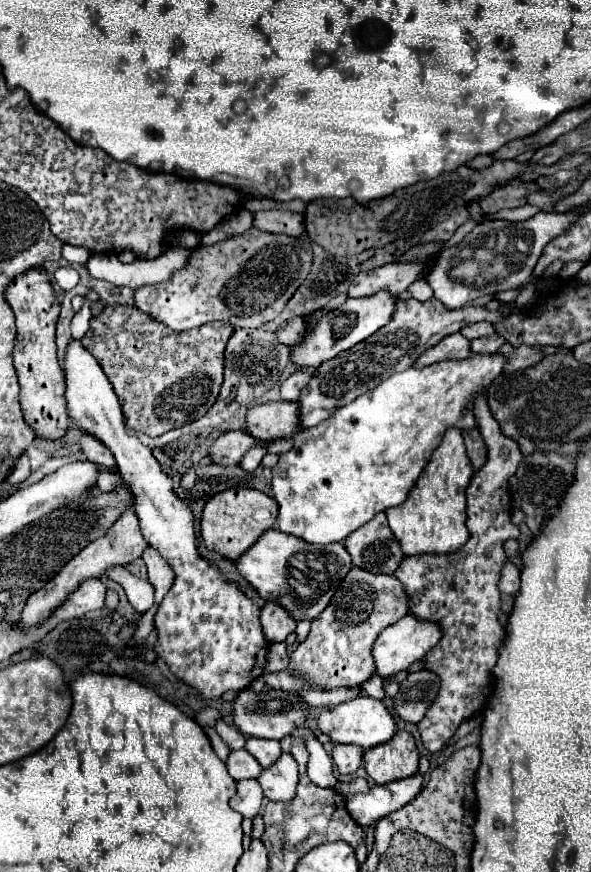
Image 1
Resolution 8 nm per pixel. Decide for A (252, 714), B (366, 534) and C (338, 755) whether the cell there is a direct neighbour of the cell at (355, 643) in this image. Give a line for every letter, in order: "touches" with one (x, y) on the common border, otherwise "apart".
A: touches (279, 688)
B: touches (372, 571)
C: apart

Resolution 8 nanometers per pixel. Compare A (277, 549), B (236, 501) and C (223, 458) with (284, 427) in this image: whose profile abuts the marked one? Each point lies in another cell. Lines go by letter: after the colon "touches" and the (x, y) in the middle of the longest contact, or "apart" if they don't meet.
A: apart
B: apart
C: touches (251, 436)

